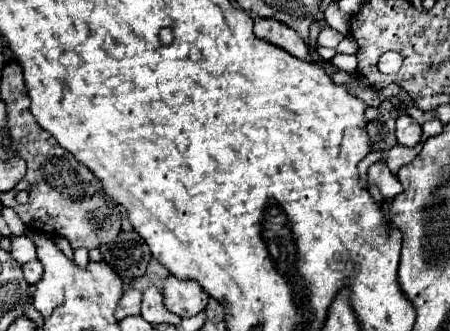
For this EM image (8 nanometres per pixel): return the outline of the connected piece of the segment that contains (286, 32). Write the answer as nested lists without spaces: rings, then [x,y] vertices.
[[[259,19],[255,23],[255,35],[277,45],[277,47],[281,47],[281,49],[285,49],[285,51],[289,51],[297,59],[305,59],[305,61],[309,59],[307,45],[285,23],[279,23],[275,19]]]

